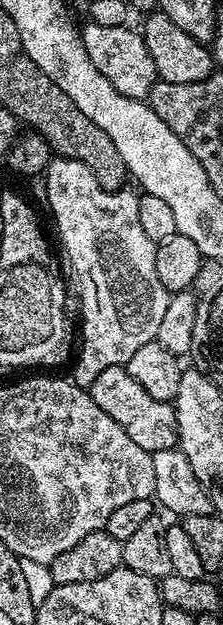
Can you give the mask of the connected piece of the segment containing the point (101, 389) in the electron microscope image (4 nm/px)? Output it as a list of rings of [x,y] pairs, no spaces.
[[[116,365],[107,367],[107,371],[99,371],[95,383],[87,388],[91,399],[95,399],[95,403],[99,403],[99,407],[103,407],[103,411],[107,411],[107,415],[111,415],[111,419],[115,419],[115,423],[119,423],[127,435],[131,435],[132,441],[143,447],[143,451],[153,454],[155,451],[167,451],[178,444],[177,416],[172,404],[151,399],[151,395],[147,395],[147,391],[143,391],[143,387],[131,379],[126,366]]]

